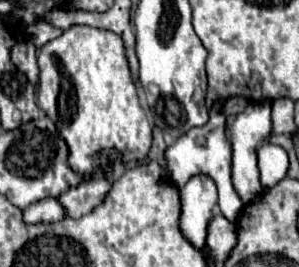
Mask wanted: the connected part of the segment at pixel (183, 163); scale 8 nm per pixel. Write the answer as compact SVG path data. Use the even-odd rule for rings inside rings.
M223 102L213 104L213 108L209 112L209 122L205 126L189 130L173 146L169 146L165 152L165 160L167 160L169 180L175 186L183 186L191 176L197 176L197 174L211 176L217 184L217 190L219 190L221 212L225 214L225 218L229 222L239 220L239 214L243 210L243 202L231 182L231 144L227 138L227 122L225 122L225 114L223 114Z

